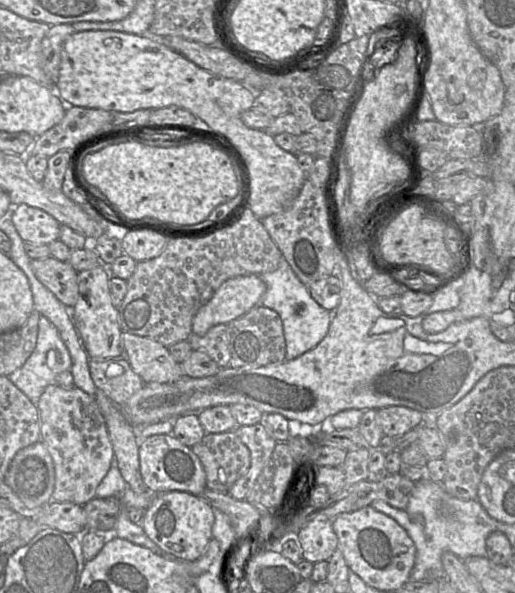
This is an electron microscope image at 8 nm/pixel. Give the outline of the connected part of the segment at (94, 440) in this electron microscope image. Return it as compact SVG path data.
M48 385L37 404L41 441L53 460L55 486L52 500L84 505L95 497L96 489L114 461L113 446L106 422L95 396L76 386Z

